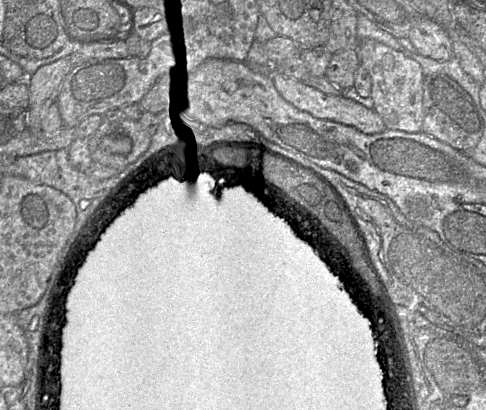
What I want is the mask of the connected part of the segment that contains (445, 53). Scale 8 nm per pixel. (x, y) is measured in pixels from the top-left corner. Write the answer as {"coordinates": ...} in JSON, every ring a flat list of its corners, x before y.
{"coordinates":[[430,18,418,20,408,38,417,54,437,61,447,61,453,56,452,42,447,32]]}

